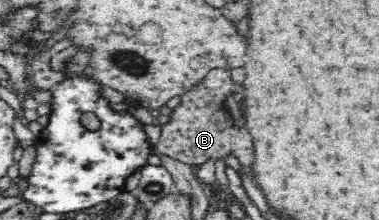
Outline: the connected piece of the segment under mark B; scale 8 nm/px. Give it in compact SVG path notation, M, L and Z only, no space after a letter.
M223 68L209 71L193 89L179 96L179 104L169 113L169 121L161 125L155 149L194 168L207 161L225 160L233 155L242 166L253 161L251 135L243 117L243 85L231 79L231 72Z

